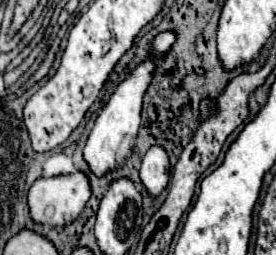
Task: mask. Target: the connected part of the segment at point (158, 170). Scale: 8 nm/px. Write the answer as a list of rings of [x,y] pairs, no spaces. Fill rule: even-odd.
[[[150,147],[142,159],[140,179],[150,193],[150,197],[158,197],[170,179],[170,163],[168,155],[162,147]]]

